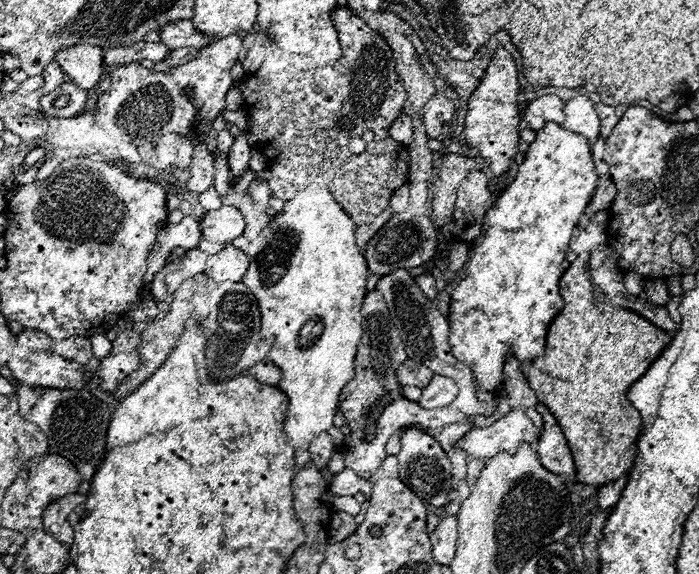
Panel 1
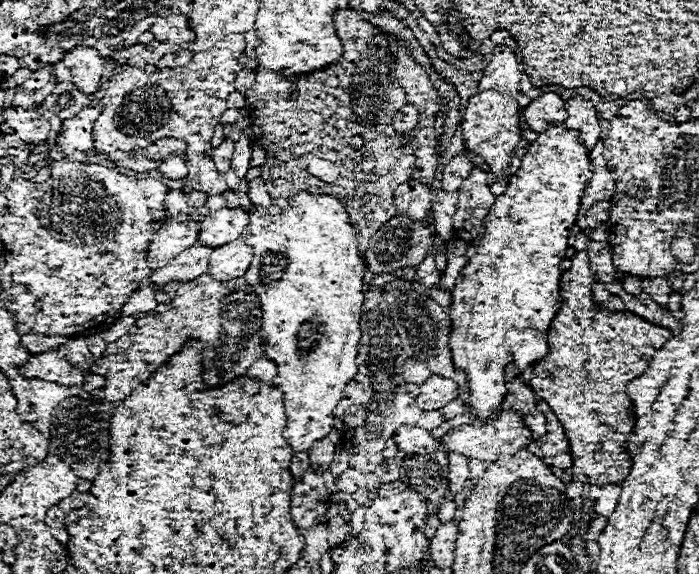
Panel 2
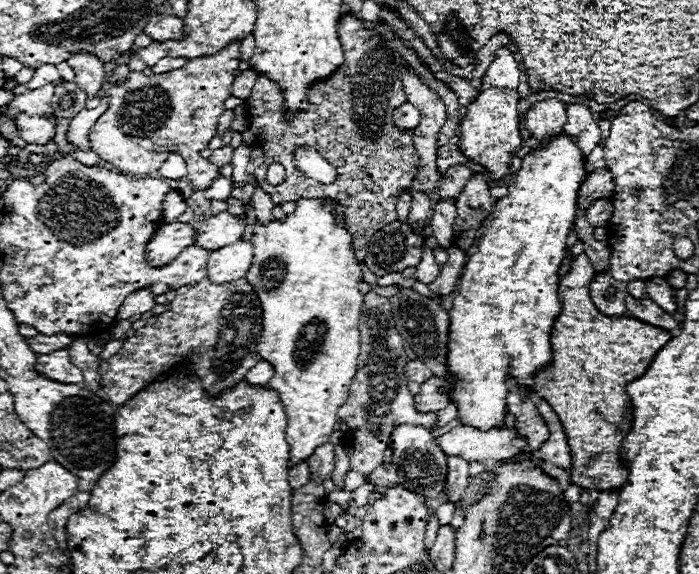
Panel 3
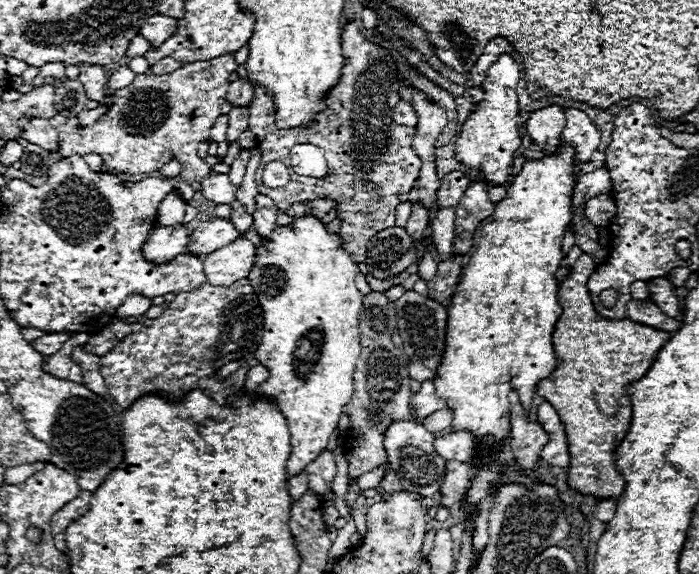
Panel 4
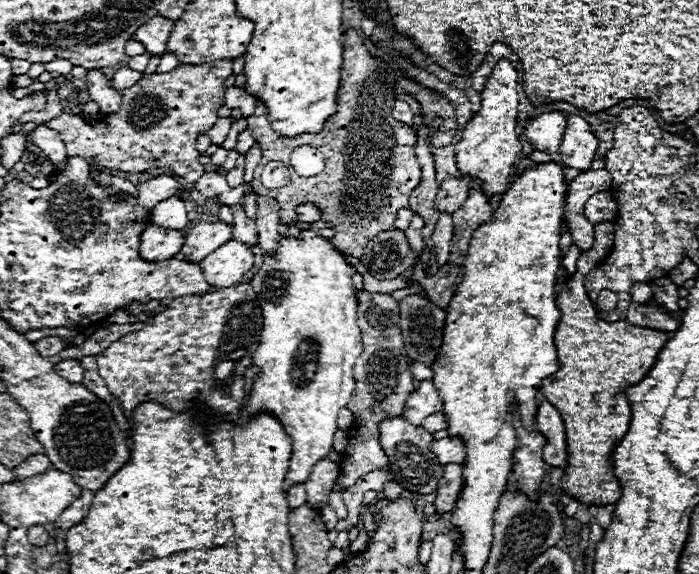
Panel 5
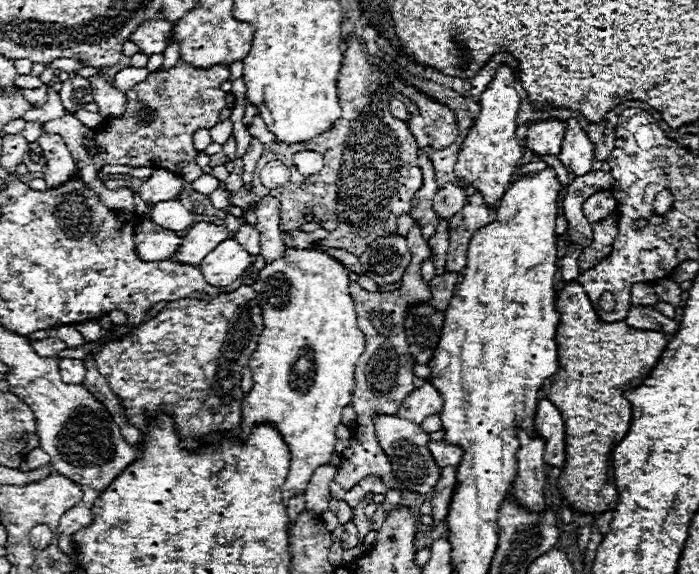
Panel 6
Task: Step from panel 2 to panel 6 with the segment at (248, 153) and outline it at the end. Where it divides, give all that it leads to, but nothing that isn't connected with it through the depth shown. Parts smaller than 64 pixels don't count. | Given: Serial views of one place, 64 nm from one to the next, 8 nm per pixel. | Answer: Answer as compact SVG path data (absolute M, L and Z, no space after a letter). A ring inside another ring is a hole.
M238 158L236 162L234 162L234 170L230 172L230 176L226 178L226 190L228 192L236 192L244 182L242 182L242 172L244 172L244 168L242 168L242 160Z

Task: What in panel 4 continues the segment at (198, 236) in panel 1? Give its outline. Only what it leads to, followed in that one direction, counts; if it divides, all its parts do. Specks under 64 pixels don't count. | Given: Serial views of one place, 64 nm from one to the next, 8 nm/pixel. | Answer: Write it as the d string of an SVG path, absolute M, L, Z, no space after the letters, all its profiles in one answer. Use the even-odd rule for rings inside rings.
M184 224L156 226L146 238L142 254L146 260L154 264L170 262L172 258L176 258L186 250L188 242L190 242L190 230ZM134 294L134 296L126 298L126 302L116 310L114 316L116 316L118 320L130 318L130 316L142 316L150 306L152 306L152 300L150 300L150 298L140 296L140 294Z

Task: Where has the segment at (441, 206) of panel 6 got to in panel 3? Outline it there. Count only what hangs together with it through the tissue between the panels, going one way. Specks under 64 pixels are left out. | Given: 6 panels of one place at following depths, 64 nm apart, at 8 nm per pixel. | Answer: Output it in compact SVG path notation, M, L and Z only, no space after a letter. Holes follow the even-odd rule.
M464 164L452 166L448 168L442 176L440 176L440 188L438 194L442 198L456 198L460 194L460 190L464 188L464 184L468 182L468 178L472 176L472 170Z

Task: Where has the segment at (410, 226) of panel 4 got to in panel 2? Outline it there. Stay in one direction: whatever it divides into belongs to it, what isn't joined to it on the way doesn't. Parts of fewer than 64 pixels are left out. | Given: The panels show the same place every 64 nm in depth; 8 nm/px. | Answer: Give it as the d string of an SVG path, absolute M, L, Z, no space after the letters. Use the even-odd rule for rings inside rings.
M416 184L412 186L412 200L408 206L408 216L414 220L422 220L428 218L430 214L430 206L432 206L432 198L430 198L430 190L424 184Z

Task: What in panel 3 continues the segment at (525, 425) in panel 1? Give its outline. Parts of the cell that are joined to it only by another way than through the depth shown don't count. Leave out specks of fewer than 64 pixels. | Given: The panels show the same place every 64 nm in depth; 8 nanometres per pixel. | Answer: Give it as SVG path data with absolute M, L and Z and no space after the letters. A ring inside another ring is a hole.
M506 424L490 428L490 430L478 430L474 426L458 426L446 432L444 436L436 438L442 452L448 456L460 456L468 462L472 460L508 460L526 448L526 438L520 438L514 428L508 428Z

